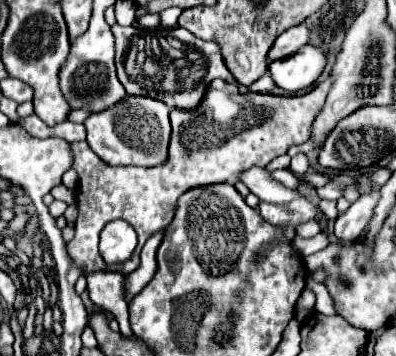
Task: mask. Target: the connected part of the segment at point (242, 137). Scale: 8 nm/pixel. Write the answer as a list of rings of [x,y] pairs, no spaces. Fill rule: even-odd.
[[[330,79],[316,85],[310,93],[300,97],[280,97],[280,95],[240,95],[236,85],[226,81],[216,81],[208,87],[202,103],[194,111],[170,111],[172,121],[172,141],[170,157],[164,165],[144,169],[144,167],[110,167],[98,159],[98,155],[88,147],[86,141],[72,143],[74,169],[78,171],[78,219],[76,235],[66,243],[66,251],[72,261],[80,267],[82,275],[92,271],[120,271],[122,275],[132,273],[140,263],[140,249],[148,237],[160,233],[174,217],[176,199],[196,185],[208,183],[236,183],[240,173],[248,167],[266,167],[274,157],[284,155],[290,145],[300,145],[310,137],[310,125],[318,111],[322,109],[326,95],[330,91]],[[112,219],[128,221],[138,233],[136,253],[124,263],[106,265],[98,253],[98,239],[104,225]]]

